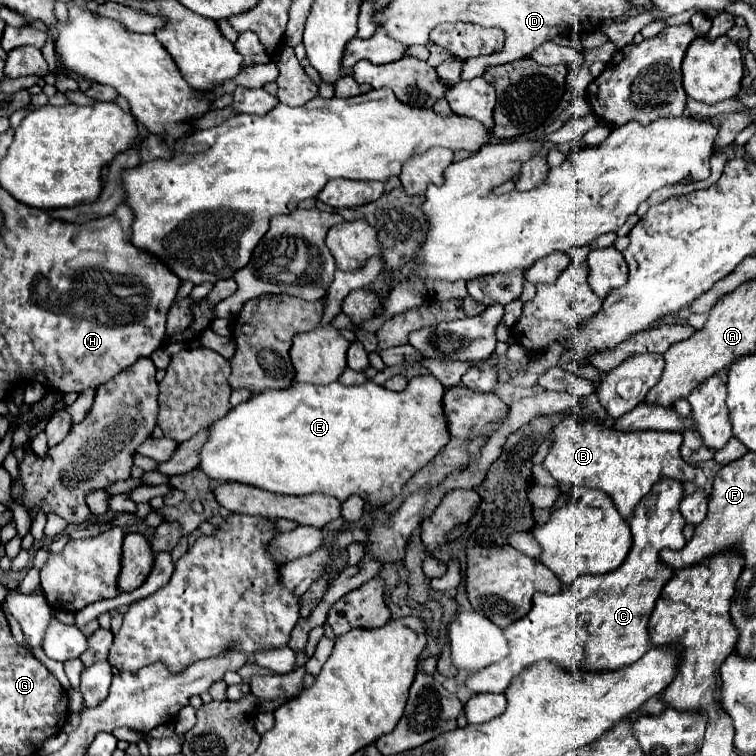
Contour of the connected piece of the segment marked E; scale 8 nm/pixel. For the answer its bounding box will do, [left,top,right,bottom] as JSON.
[200,375,448,511]

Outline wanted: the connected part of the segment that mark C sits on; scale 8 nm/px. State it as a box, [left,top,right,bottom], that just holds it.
[466,477,686,693]

